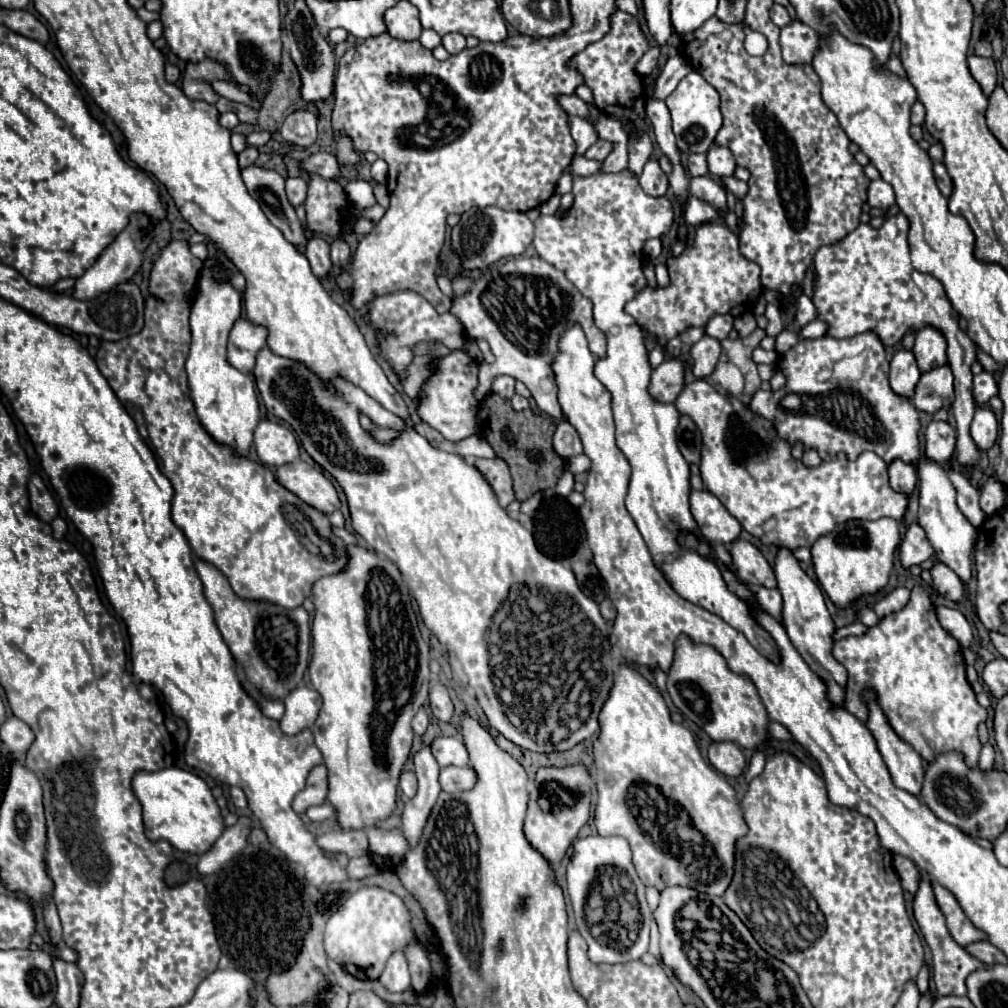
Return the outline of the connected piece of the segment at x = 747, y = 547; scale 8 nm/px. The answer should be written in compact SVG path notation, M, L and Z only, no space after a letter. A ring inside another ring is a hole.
M734 541L728 547L732 561L734 561L734 569L738 571L738 577L742 581L746 581L748 585L764 585L764 587L776 587L776 575L774 569L768 565L768 561L764 559L764 555L760 553L760 549L756 549L752 543L748 541Z

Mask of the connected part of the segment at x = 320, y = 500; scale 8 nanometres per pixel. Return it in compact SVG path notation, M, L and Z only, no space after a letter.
M294 461L278 467L276 477L288 491L322 513L332 513L340 507L334 483L322 471L304 461Z

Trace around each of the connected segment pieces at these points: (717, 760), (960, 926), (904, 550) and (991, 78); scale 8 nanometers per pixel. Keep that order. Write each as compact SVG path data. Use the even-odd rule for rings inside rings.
M732 741L712 743L708 749L708 761L716 771L720 771L728 777L738 777L746 767L746 759L744 759L740 747Z
M932 883L932 891L934 891L934 897L936 897L936 905L946 919L946 927L948 927L952 939L958 945L964 947L968 943L986 939L986 935L972 925L972 921L966 917L966 913L958 905L956 897L946 887L942 887L940 883Z
M918 523L908 525L908 531L906 531L906 537L902 539L898 555L900 555L900 563L904 569L910 569L934 557L932 545L928 543L928 537L924 535L924 529Z
M968 57L968 69L970 69L972 77L978 81L978 85L982 87L982 93L986 97L990 97L994 87L998 85L998 71L994 65L994 59Z

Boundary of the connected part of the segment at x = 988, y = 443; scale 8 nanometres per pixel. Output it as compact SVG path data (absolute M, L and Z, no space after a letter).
M976 407L974 421L972 421L972 439L978 443L980 449L990 449L998 437L998 421L990 407Z

